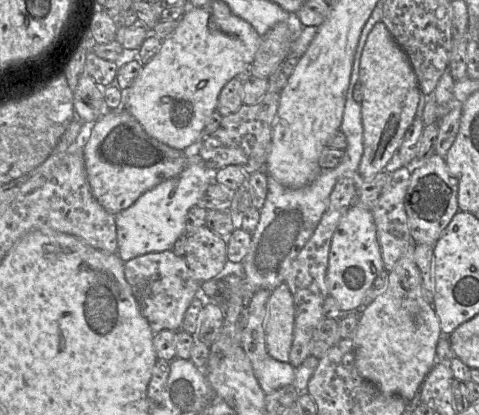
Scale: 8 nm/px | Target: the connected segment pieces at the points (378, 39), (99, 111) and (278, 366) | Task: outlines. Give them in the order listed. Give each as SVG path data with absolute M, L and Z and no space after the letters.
M382 21L376 23L368 35L361 55L359 80L363 85L360 105L364 150L358 176L367 180L384 171L387 163L398 152L407 129L416 117L422 93L407 55Z
M85 72L80 76L73 94L76 118L83 123L94 123L111 111L104 101L103 88Z
M270 356L255 365L254 374L266 395L293 384L295 368L289 362L281 362Z

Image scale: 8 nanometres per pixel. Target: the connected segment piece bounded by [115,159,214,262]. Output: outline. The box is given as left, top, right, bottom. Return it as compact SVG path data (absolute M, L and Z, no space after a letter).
M201 159L188 160L184 170L176 177L165 180L142 194L134 204L115 215L117 228L117 254L123 262L151 253L172 250L176 240L186 230L188 211L199 206L208 186L214 181L214 172L210 171Z

